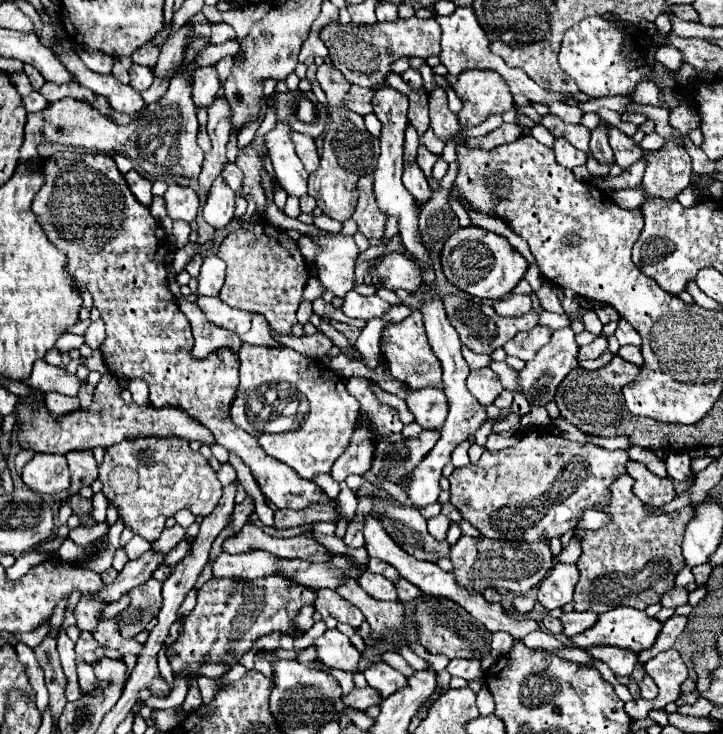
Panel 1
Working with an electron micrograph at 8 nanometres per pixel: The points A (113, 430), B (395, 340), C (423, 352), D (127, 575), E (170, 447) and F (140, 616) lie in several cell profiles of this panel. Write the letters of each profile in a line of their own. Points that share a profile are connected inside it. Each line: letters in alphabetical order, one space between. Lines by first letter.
A
B C
D
E
F

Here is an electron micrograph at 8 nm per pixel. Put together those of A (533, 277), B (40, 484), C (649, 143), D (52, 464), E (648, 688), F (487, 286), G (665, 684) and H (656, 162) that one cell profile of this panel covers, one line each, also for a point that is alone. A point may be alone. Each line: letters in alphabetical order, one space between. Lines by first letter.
A
B D
C
E
F
G
H

